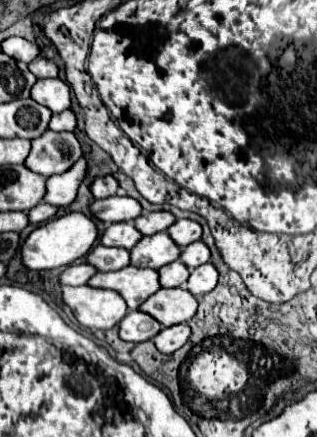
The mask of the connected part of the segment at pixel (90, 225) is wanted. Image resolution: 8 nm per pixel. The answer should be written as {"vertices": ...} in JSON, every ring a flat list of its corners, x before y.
{"vertices":[[79,211,67,213,63,217,47,221,45,225,37,227,27,237,27,241,23,243,23,249,21,249,23,263,25,263,25,267,29,267,33,271,67,267,67,265,75,263,75,259,85,257,91,251,91,247,95,245,97,237,99,237,99,229,97,229,97,223,93,221,93,217,89,217,85,213,79,213]]}

